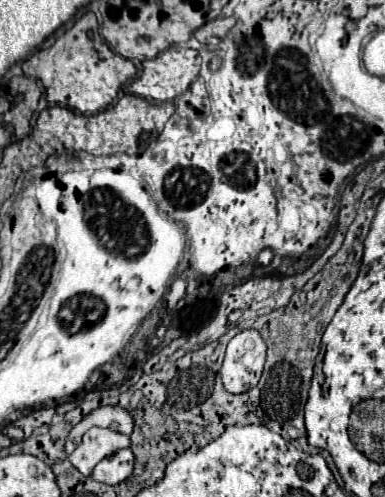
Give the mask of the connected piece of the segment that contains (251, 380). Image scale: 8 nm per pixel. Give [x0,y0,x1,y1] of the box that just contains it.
[221,330,265,394]

